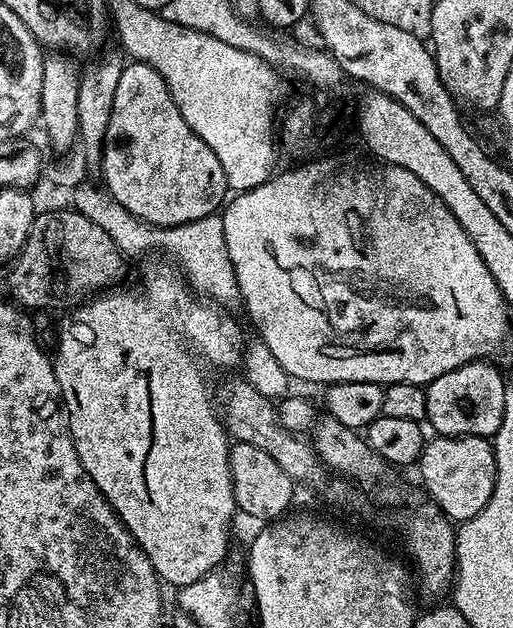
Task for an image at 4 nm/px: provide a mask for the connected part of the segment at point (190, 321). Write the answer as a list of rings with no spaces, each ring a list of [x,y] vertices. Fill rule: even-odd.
[[[171,262],[160,263],[164,264],[152,264],[145,270],[137,288],[128,288],[125,292],[105,290],[77,303],[73,312],[66,313],[60,324],[60,337],[56,340],[54,367],[60,383],[60,398],[66,413],[68,430],[72,434],[82,466],[90,474],[100,493],[108,499],[113,510],[119,514],[120,520],[130,530],[138,546],[142,546],[146,558],[150,558],[161,581],[165,585],[173,584],[179,589],[190,582],[198,582],[198,578],[202,578],[207,572],[217,571],[221,567],[220,563],[228,552],[228,527],[232,524],[232,515],[237,515],[238,512],[230,474],[230,437],[223,419],[214,407],[213,397],[212,400],[208,397],[208,384],[204,381],[204,372],[196,359],[209,360],[216,368],[232,368],[235,364],[237,367],[246,347],[246,336],[240,333],[239,326],[228,317],[227,307],[193,292],[177,265]]]

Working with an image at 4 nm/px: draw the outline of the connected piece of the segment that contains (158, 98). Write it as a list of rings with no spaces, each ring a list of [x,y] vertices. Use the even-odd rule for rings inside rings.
[[[139,62],[129,63],[122,78],[118,78],[118,90],[114,90],[114,106],[110,110],[110,126],[106,126],[103,168],[102,184],[113,200],[126,206],[130,214],[163,228],[180,226],[219,213],[230,192],[222,162],[218,162],[214,150],[210,150],[210,146],[206,146],[206,142],[202,142],[202,138],[190,130],[162,74],[158,74],[158,70],[149,64]]]

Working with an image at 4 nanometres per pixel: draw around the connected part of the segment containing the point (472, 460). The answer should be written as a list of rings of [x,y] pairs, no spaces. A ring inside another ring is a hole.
[[[433,435],[422,450],[419,468],[420,480],[436,503],[433,505],[453,522],[474,518],[474,514],[478,514],[478,510],[490,502],[496,477],[491,439],[482,436]]]

